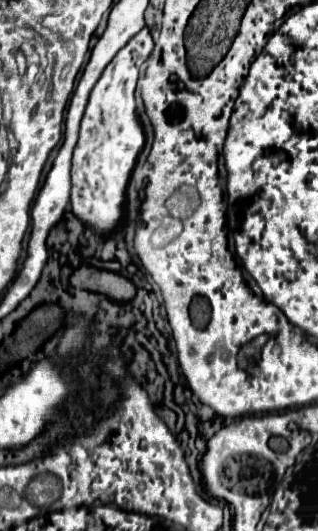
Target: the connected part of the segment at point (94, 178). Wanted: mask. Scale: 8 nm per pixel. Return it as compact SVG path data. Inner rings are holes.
M144 27L118 51L114 61L106 65L102 77L90 93L88 107L82 119L80 139L71 162L70 201L72 213L78 215L78 219L82 219L86 225L92 225L98 233L114 229L114 225L120 221L126 183L144 145L144 133L136 117L134 89L140 67L150 57L152 49L152 35L148 27Z

